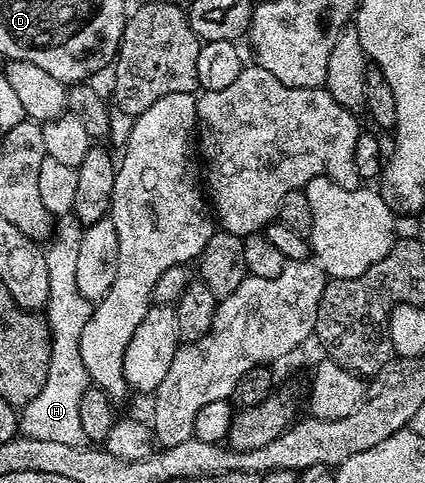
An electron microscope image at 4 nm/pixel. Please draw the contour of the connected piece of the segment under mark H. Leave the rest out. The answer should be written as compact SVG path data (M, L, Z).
M59 298L47 304L46 321L51 335L48 377L40 394L32 402L21 407L19 413L21 435L36 440L57 441L69 446L82 446L87 443L80 421L80 401L92 381L80 354L80 336L92 312L93 305L86 299L76 302L69 298Z

